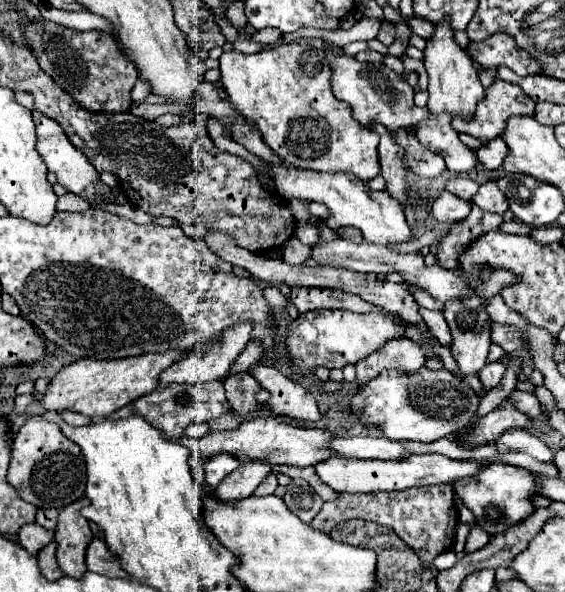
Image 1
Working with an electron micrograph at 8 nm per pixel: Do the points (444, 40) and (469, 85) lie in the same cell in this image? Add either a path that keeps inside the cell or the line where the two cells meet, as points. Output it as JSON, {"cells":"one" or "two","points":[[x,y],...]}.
{"cells":"one","points":[[460,67]]}

